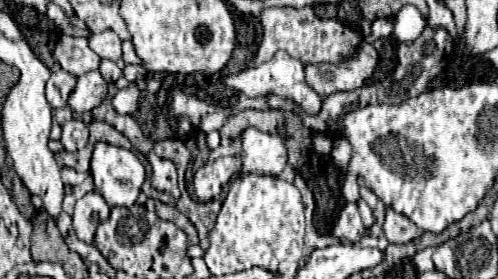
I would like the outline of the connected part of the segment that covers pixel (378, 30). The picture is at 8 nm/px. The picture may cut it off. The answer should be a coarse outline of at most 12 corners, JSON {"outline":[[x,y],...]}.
{"outline":[[379,18],[371,24],[365,42],[373,44],[387,38],[393,30],[389,18]]}

